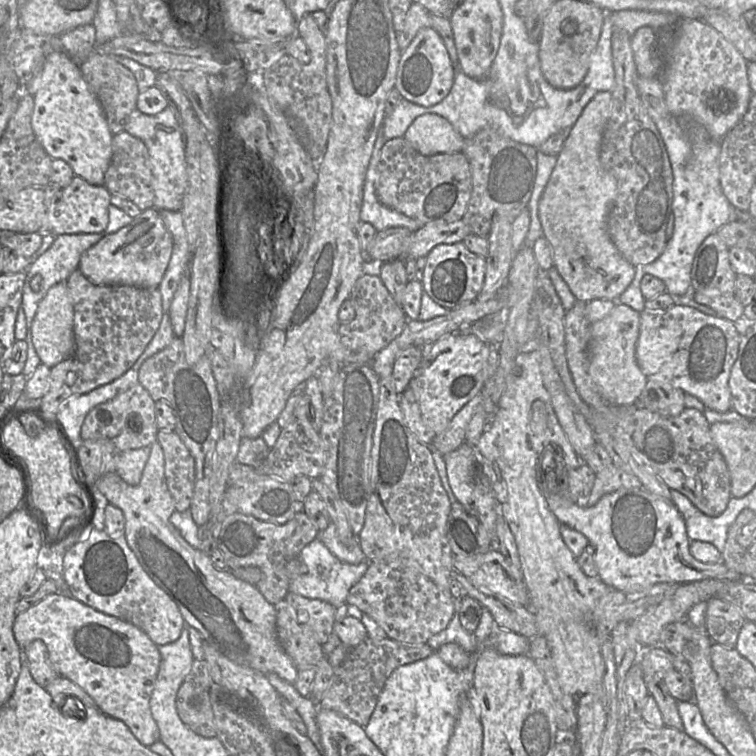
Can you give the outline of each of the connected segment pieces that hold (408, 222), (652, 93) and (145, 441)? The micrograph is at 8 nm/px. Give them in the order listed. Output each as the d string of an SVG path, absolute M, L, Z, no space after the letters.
M381 127L365 176L360 220L372 224L377 232L398 226L405 227L415 232L425 223L420 223L401 212L383 205L376 195L375 182L377 180L377 165L380 159L381 149L386 140Z
M642 78L636 80L641 101L655 123L665 143L673 171L673 233L664 252L653 262L635 266L632 283L617 299L616 304L624 304L637 312L645 308L646 299L640 290L640 281L645 275L661 279L666 293L678 300L691 290L691 268L695 253L702 242L724 225L737 221L737 210L728 201L720 185L719 154L720 144L708 130L689 119L680 119L672 115L665 103L660 78Z
M139 383L114 398L94 407L85 417L80 439L110 440L121 452L151 446L159 429L155 420L155 401Z

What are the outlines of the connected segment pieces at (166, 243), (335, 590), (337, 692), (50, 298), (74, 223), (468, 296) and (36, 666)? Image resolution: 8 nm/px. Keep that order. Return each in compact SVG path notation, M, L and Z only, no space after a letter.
M156 208L142 211L127 226L105 235L84 251L78 269L96 285L158 288L171 258L173 238Z
M318 537L301 550L299 558L307 571L290 582L289 592L309 599L323 600L335 608L347 603L350 589L363 577L369 564L369 561L358 564L348 564L340 561Z
M366 637L350 648L340 666L334 668L331 684L319 702L318 709L335 711L365 727L373 714L384 685L393 671L405 664L424 659L434 650L427 644L406 644L389 638Z
M65 281L52 286L40 301L30 327L33 346L41 363L52 368L75 351L74 309Z
M74 176L70 184L62 188L61 197L56 204L47 208L44 217L43 233L60 235L103 232L109 221L108 208L111 205L110 198L111 193L105 186L90 184L85 179Z
M463 242L440 244L426 256L421 279L424 293L442 307L453 309L478 298L485 280L486 258L472 253Z
M34 640L23 649L24 663L37 684L44 687L60 677L53 669L46 645L41 640Z

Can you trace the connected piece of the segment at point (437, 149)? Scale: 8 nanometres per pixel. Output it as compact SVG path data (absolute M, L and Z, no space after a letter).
M437 114L418 116L403 136L422 155L460 152L464 138L444 117Z

